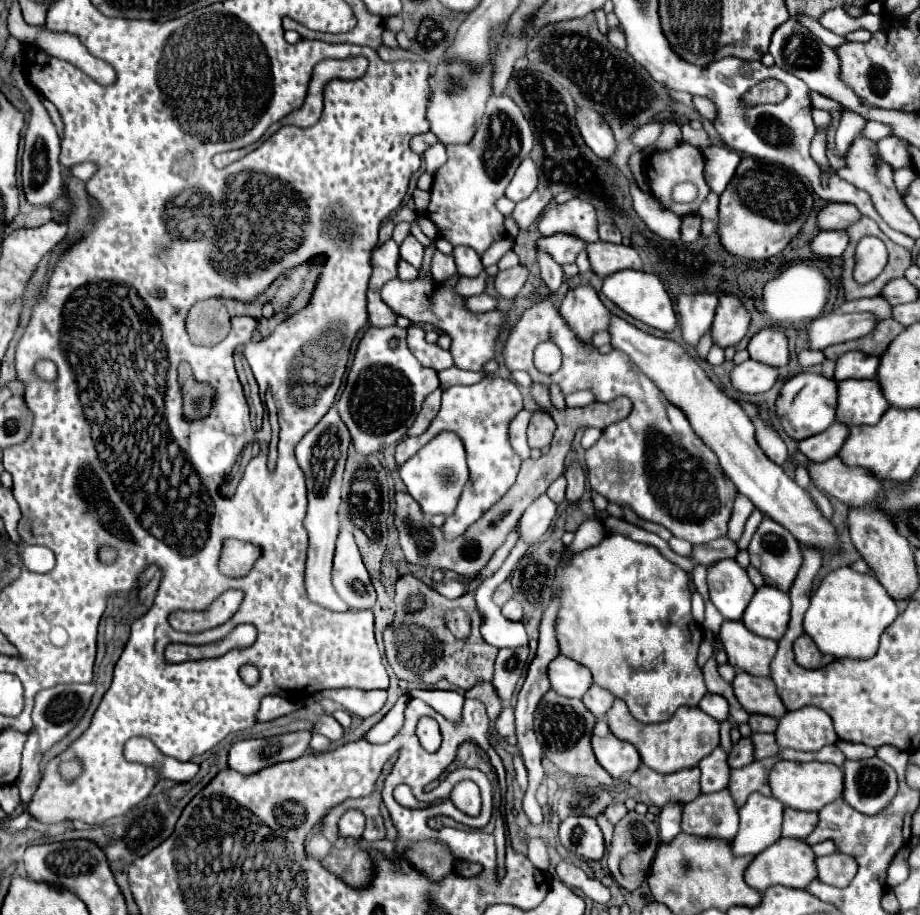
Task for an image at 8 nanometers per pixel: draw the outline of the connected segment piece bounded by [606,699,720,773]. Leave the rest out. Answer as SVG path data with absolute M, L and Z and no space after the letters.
M616 699L610 711L606 713L606 723L618 739L628 741L638 749L644 765L658 773L674 773L696 767L698 761L720 743L718 721L700 711L698 707L680 707L672 715L672 719L664 723L640 723L630 715L626 703L622 699Z

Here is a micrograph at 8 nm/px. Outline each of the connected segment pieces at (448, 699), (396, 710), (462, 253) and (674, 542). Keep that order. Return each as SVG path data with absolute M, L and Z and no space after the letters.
M414 689L410 691L410 697L418 697L424 703L428 703L432 709L436 709L440 715L444 715L448 721L456 723L462 717L462 705L464 695L456 691L436 691L436 689Z
M402 695L396 705L382 717L382 721L378 721L370 731L364 733L364 741L368 743L388 743L402 727L404 723L404 709L406 709L406 703L408 703L408 695Z
M456 247L454 261L462 277L478 277L484 271L480 255L476 255L476 251L472 251L470 247Z
M672 537L668 543L670 543L670 547L672 547L678 555L682 555L682 557L690 557L690 555L692 555L692 545L690 545L688 541L682 541L682 539Z

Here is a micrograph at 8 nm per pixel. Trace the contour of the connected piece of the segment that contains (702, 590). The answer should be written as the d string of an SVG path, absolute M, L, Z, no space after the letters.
M696 565L694 571L692 571L692 577L694 577L694 585L698 589L698 593L708 599L708 587L706 587L706 567L704 565Z

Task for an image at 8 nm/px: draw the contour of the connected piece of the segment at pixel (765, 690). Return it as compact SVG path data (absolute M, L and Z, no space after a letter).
M738 671L732 685L738 703L748 713L760 713L772 717L782 717L786 713L786 707L782 705L770 677L754 677L746 671Z

